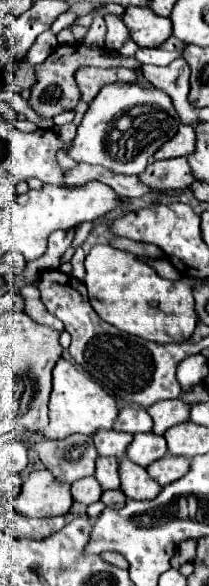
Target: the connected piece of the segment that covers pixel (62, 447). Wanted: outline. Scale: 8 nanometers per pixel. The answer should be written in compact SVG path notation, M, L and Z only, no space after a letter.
M70 435L56 441L44 441L36 445L40 461L62 483L74 483L76 479L94 475L94 461L98 457L90 435Z

